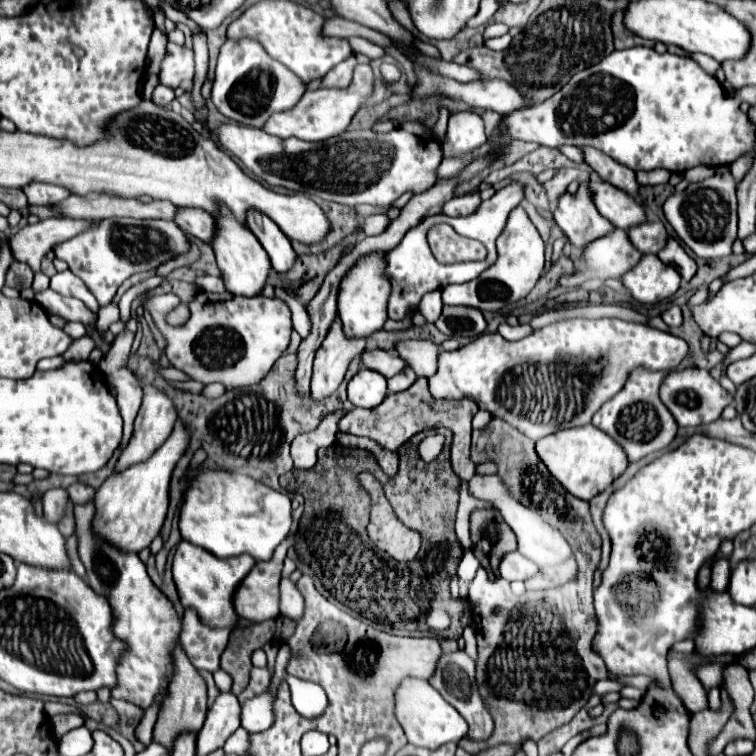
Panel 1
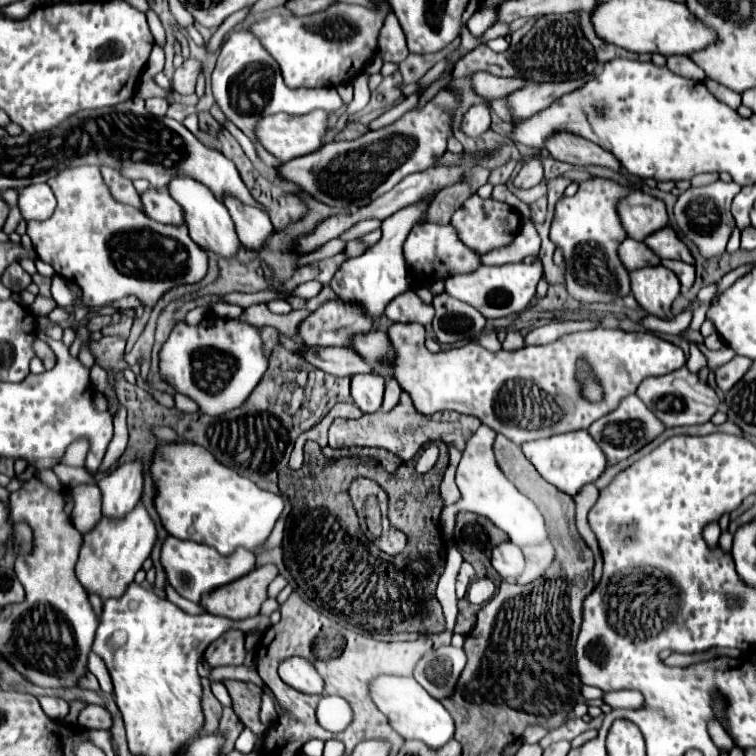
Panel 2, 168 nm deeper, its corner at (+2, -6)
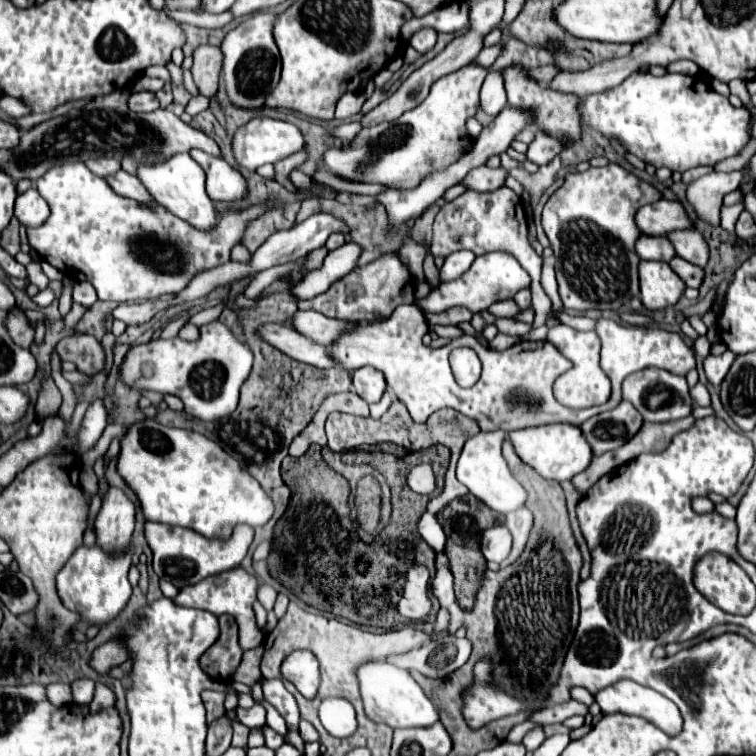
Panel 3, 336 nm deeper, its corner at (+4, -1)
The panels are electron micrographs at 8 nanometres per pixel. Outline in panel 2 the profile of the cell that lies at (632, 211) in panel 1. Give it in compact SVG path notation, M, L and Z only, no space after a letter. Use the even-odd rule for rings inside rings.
M634 192L624 198L618 206L618 214L628 236L634 240L644 240L656 230L668 226L666 204L644 192Z

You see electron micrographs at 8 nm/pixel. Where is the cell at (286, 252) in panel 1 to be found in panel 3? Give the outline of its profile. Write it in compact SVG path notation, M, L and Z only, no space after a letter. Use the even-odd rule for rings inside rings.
M192 151L190 157L206 171L206 191L212 201L234 203L248 195L248 183L244 175L230 167L224 159L206 155L202 151Z

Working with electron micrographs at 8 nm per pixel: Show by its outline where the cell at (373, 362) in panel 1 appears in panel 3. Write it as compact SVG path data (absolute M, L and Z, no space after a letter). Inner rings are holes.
M272 323L266 327L260 327L260 335L274 345L276 349L280 349L282 353L286 353L288 357L320 367L320 369L330 369L330 367L338 367L338 363L332 359L328 347L320 345L320 343L312 343L312 339L300 335L292 325L288 323Z

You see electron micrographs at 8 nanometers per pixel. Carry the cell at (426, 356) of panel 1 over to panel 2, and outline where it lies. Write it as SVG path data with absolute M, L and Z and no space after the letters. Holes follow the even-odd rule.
M370 330L364 336L356 334L348 348L352 348L356 354L360 354L368 364L378 364L378 362L386 362L392 358L392 346L390 340L386 336L386 332L380 330Z

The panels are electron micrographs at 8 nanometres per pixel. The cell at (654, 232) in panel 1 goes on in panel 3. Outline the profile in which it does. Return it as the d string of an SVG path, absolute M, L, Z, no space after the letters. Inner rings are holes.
M684 229L684 231L672 231L666 235L676 251L678 257L704 267L708 263L708 245L704 237L696 229Z

